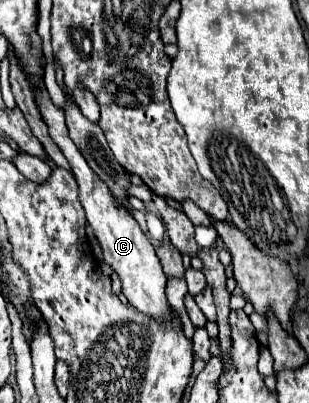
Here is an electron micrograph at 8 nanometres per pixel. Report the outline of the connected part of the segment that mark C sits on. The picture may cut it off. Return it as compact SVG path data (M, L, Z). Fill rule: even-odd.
M39 82L35 88L35 104L43 116L43 122L49 128L49 136L51 140L59 146L59 150L63 152L63 156L67 158L73 176L77 180L79 186L79 202L85 208L85 216L87 216L87 224L93 228L95 238L103 250L103 258L107 264L111 264L111 268L119 274L121 284L123 284L123 294L127 296L129 304L135 306L139 312L149 314L151 318L157 318L157 322L163 322L171 316L171 308L165 296L165 282L167 276L161 268L159 258L155 256L155 248L151 246L149 238L141 232L137 220L129 214L129 210L121 204L117 204L117 200L113 198L111 190L107 188L107 184L87 166L85 158L81 156L81 152L77 150L77 146L71 142L71 138L67 136L67 126L65 126L65 114L59 106L55 106L43 86L43 82Z

